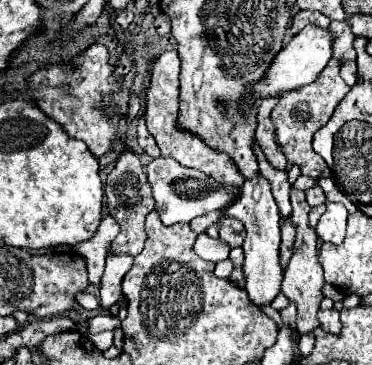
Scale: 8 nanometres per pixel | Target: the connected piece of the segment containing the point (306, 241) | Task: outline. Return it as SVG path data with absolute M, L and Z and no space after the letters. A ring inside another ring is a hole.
M292 188L290 190L290 202L292 202L292 222L296 224L296 244L294 244L294 254L284 270L284 282L282 282L282 292L284 296L296 304L296 310L298 310L298 316L296 316L296 328L298 328L298 334L308 334L312 332L314 328L320 326L318 318L316 318L316 312L320 310L320 302L324 300L324 294L322 294L322 286L324 286L324 276L322 276L322 266L318 262L318 248L316 248L316 232L308 226L308 212L310 212L310 206L304 198L304 192L298 190L298 188Z

